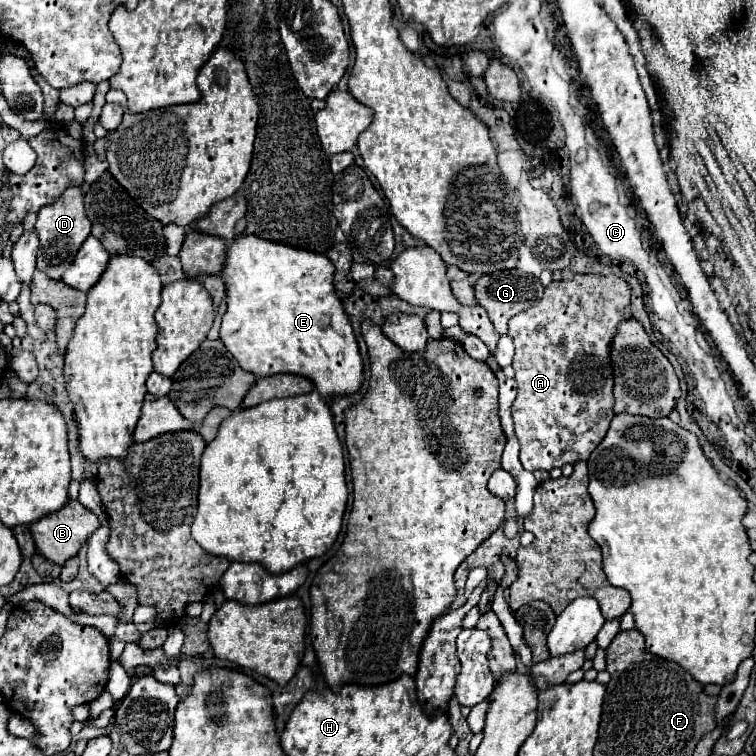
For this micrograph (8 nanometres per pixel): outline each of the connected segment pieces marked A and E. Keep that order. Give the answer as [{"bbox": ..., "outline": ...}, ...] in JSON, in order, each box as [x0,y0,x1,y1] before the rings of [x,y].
[{"bbox":[508,275,630,471],"outline":[[[574,275],[570,281],[552,281],[546,291],[544,291],[544,297],[530,309],[518,313],[514,319],[510,319],[510,325],[508,325],[508,335],[512,337],[514,341],[514,347],[516,347],[516,355],[514,355],[514,361],[512,361],[512,367],[516,371],[516,383],[518,383],[518,395],[512,403],[512,419],[514,419],[514,429],[516,429],[516,437],[520,441],[520,461],[524,465],[524,469],[528,471],[534,471],[534,469],[554,469],[554,467],[562,467],[566,463],[578,463],[578,461],[586,461],[590,457],[590,453],[596,449],[596,445],[604,439],[606,431],[608,431],[608,425],[614,417],[614,411],[612,411],[612,405],[614,405],[614,397],[612,397],[612,367],[610,367],[610,355],[608,355],[608,349],[610,349],[610,341],[616,333],[616,325],[622,321],[622,319],[628,319],[630,313],[628,313],[628,303],[630,303],[630,285],[616,277],[616,275]]]},{"bbox":[220,233,362,397],"outline":[[[240,233],[228,245],[220,275],[226,285],[228,301],[228,309],[220,325],[220,339],[244,371],[250,371],[256,377],[276,373],[302,375],[316,385],[322,397],[354,393],[360,387],[362,357],[352,325],[342,309],[342,301],[334,291],[334,265],[330,265],[326,255],[294,249],[290,245],[278,245],[276,241],[262,241],[262,237]]]}]

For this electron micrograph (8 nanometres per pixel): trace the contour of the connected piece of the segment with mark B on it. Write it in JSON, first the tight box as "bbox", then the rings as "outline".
{"bbox":[30,501,100,565],"outline":[[[68,501],[60,511],[56,513],[50,513],[42,519],[38,519],[36,523],[30,525],[30,533],[32,533],[32,539],[36,543],[36,549],[52,563],[56,565],[64,565],[64,561],[68,561],[70,557],[74,557],[80,547],[84,545],[84,541],[98,529],[100,521],[98,517],[88,511],[82,503],[78,501]]]}

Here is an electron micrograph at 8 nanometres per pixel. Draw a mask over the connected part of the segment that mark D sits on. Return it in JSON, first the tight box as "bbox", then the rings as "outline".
{"bbox":[36,187,92,281],"outline":[[[76,187],[66,189],[56,203],[42,207],[38,211],[38,221],[36,221],[36,233],[40,239],[36,269],[46,273],[54,281],[60,281],[64,269],[70,265],[70,261],[78,253],[84,239],[90,235],[90,227],[92,225],[84,213],[84,197],[82,197],[80,189],[76,189]]]}

